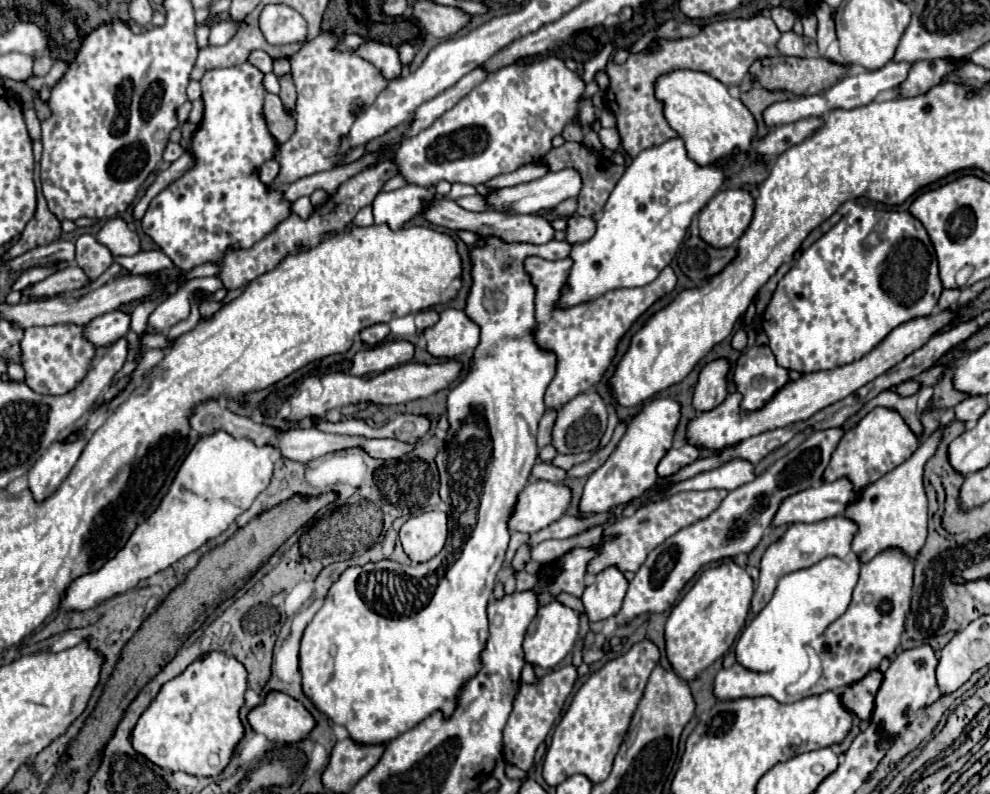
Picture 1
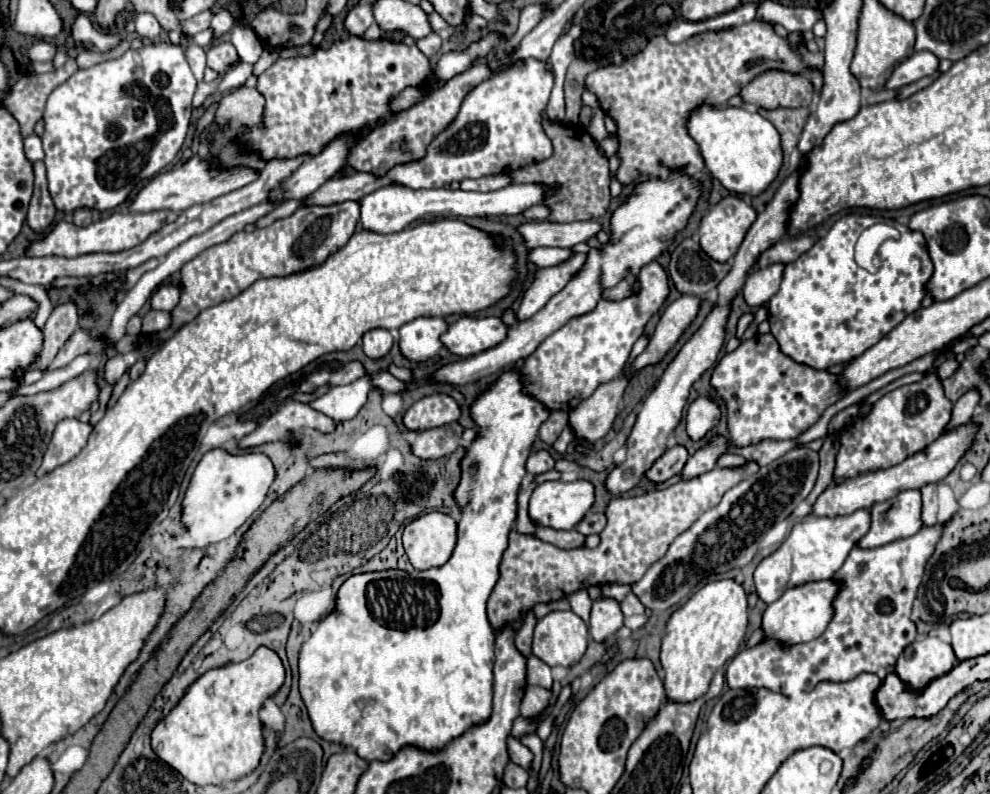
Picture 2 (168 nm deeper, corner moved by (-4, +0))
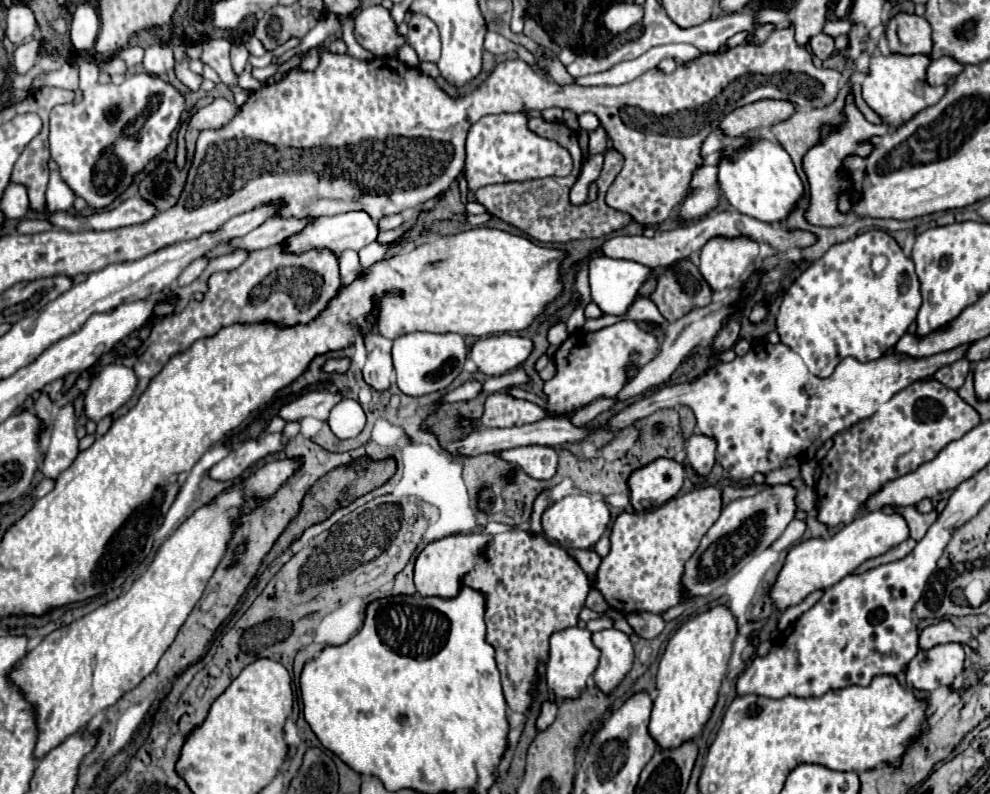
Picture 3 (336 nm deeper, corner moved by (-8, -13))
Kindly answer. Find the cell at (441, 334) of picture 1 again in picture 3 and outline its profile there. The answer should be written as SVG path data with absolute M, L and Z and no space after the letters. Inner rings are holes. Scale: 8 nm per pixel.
M494 334L480 338L468 350L468 360L486 376L500 376L514 370L532 352L532 340L518 334Z

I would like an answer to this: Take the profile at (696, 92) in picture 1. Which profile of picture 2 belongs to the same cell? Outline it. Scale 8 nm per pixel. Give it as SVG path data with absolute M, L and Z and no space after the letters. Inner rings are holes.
M702 105L696 113L690 115L688 131L700 145L700 153L710 175L716 177L730 193L758 197L778 177L784 157L780 147L780 133L768 119L760 117L758 113L750 113L742 107L712 109Z

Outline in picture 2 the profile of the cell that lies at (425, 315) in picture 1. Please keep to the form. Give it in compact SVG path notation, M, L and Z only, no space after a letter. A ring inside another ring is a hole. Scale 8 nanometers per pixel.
M418 317L400 327L400 351L406 359L422 363L444 349L440 335L446 333L448 323L442 317Z

